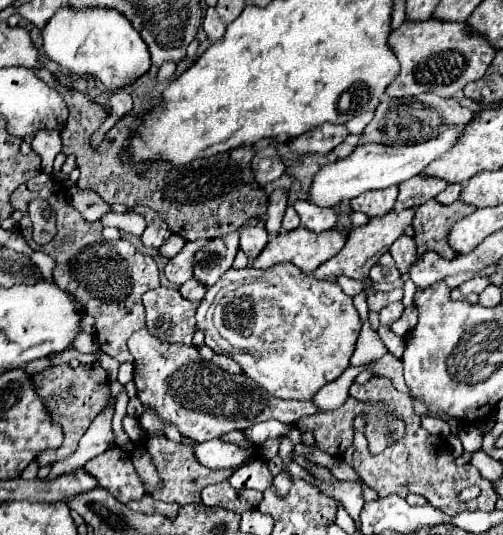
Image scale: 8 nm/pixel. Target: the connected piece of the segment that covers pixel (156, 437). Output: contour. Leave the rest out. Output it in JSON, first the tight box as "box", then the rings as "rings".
{"box":[139,426,231,504],"rings":[[[139,426],[139,432],[145,434],[141,446],[151,456],[151,462],[155,464],[157,474],[161,476],[161,488],[157,488],[157,490],[151,492],[151,496],[155,500],[177,502],[177,504],[197,504],[197,502],[201,502],[201,490],[205,486],[217,484],[217,482],[223,482],[223,480],[229,480],[231,470],[213,470],[213,468],[203,466],[195,458],[195,444],[197,442],[191,440],[189,436],[183,436],[181,442],[173,442],[165,434],[147,434],[143,430],[143,426]]]}

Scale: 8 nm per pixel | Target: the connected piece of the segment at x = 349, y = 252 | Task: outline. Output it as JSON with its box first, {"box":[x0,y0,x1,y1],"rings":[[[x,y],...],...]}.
{"box":[313,208,415,280],"rings":[[[409,208],[409,210],[401,210],[401,212],[395,212],[395,210],[389,210],[387,214],[383,216],[373,216],[369,218],[367,224],[363,226],[357,226],[349,232],[349,238],[347,238],[347,244],[345,248],[333,256],[331,260],[327,260],[325,264],[321,264],[313,276],[319,278],[319,280],[327,280],[327,278],[335,278],[335,276],[349,276],[353,280],[363,280],[367,278],[371,266],[381,258],[381,254],[385,254],[389,250],[389,246],[405,232],[407,226],[411,226],[413,222],[413,216],[415,216],[415,208]]]}

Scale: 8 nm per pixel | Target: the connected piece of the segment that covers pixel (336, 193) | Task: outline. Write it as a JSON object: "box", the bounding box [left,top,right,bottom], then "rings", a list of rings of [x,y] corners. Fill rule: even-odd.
{"box":[307,126,465,208],"rings":[[[449,126],[441,136],[427,140],[423,144],[413,144],[413,146],[383,146],[383,144],[357,146],[351,156],[331,162],[319,170],[319,174],[315,176],[315,180],[311,184],[307,200],[313,200],[313,204],[317,204],[317,206],[329,208],[329,206],[339,204],[345,198],[351,200],[351,198],[359,196],[361,192],[387,188],[391,184],[401,184],[401,182],[421,174],[429,162],[433,162],[437,156],[451,150],[459,142],[463,128],[465,126]]]}

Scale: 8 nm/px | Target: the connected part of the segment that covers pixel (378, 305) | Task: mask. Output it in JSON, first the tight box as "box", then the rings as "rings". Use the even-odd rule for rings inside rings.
{"box":[367,290,403,312],"rings":[[[367,290],[367,304],[371,312],[381,312],[391,302],[397,302],[403,298],[403,290],[391,290],[391,292],[371,292]]]}

